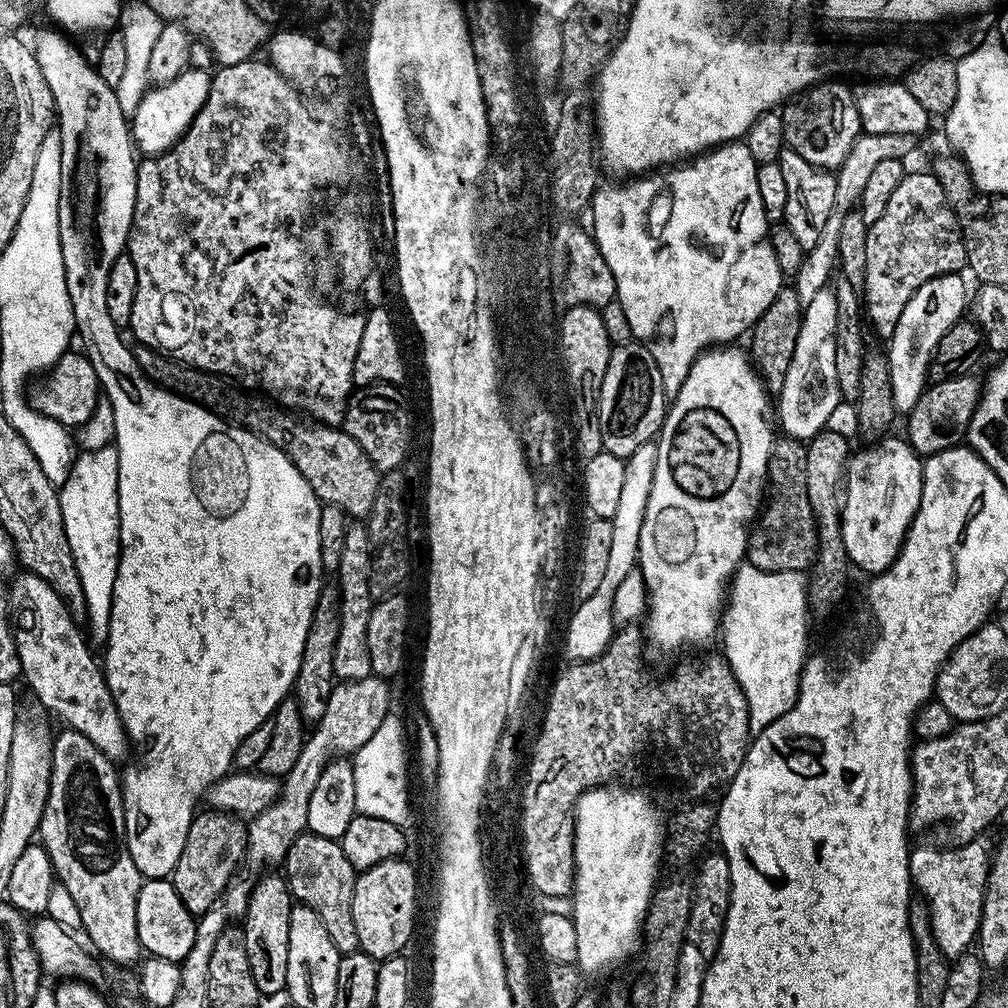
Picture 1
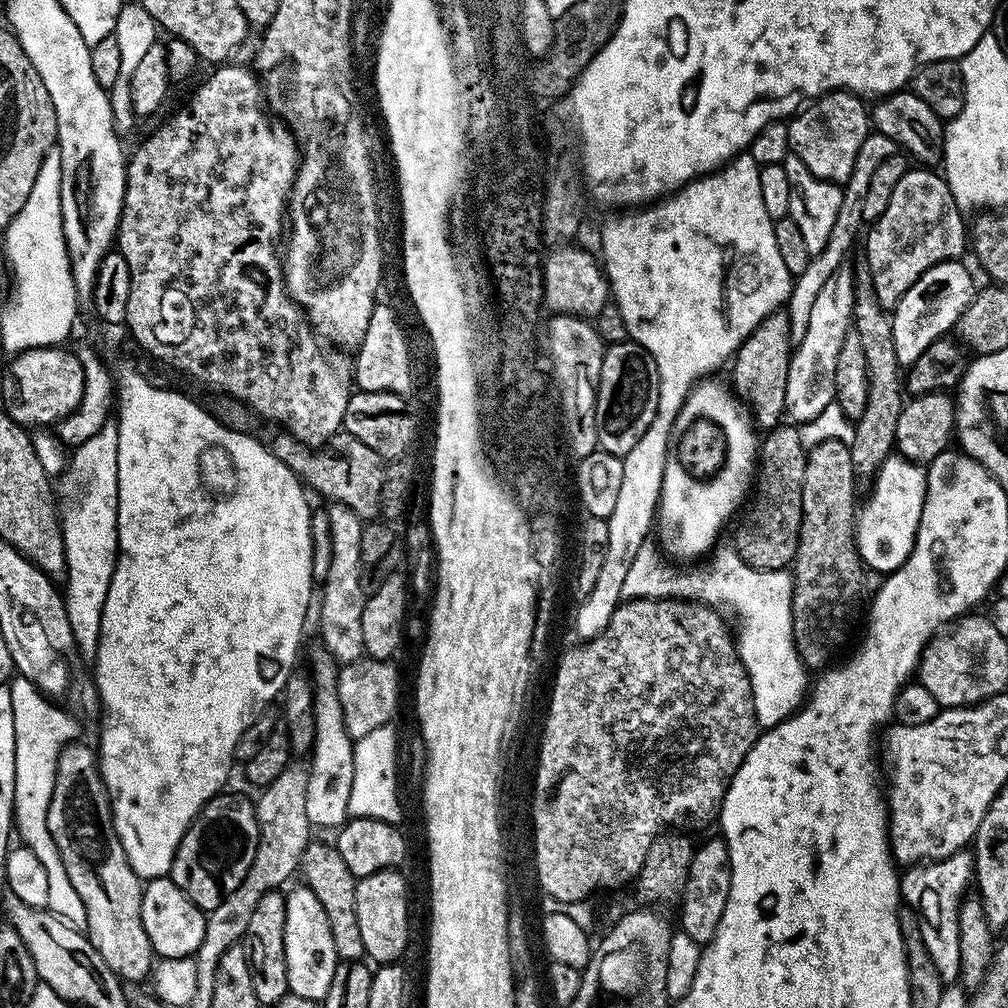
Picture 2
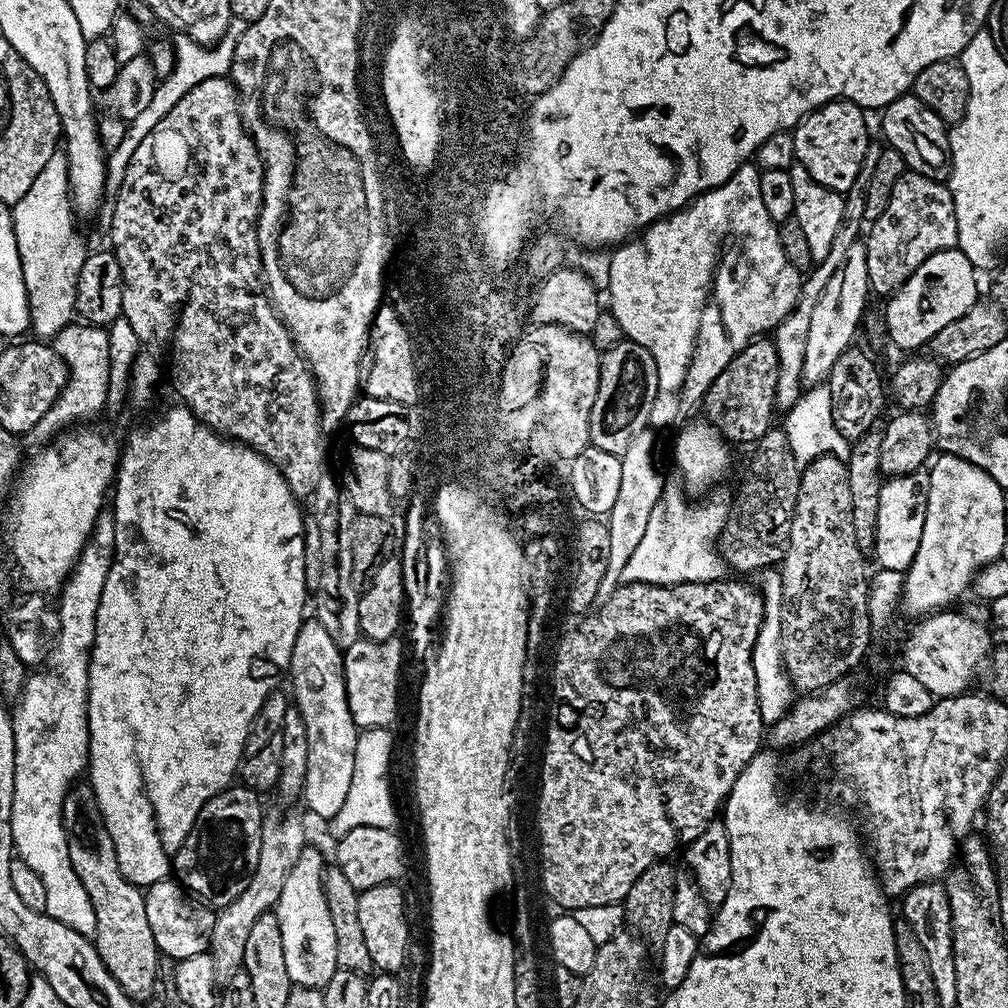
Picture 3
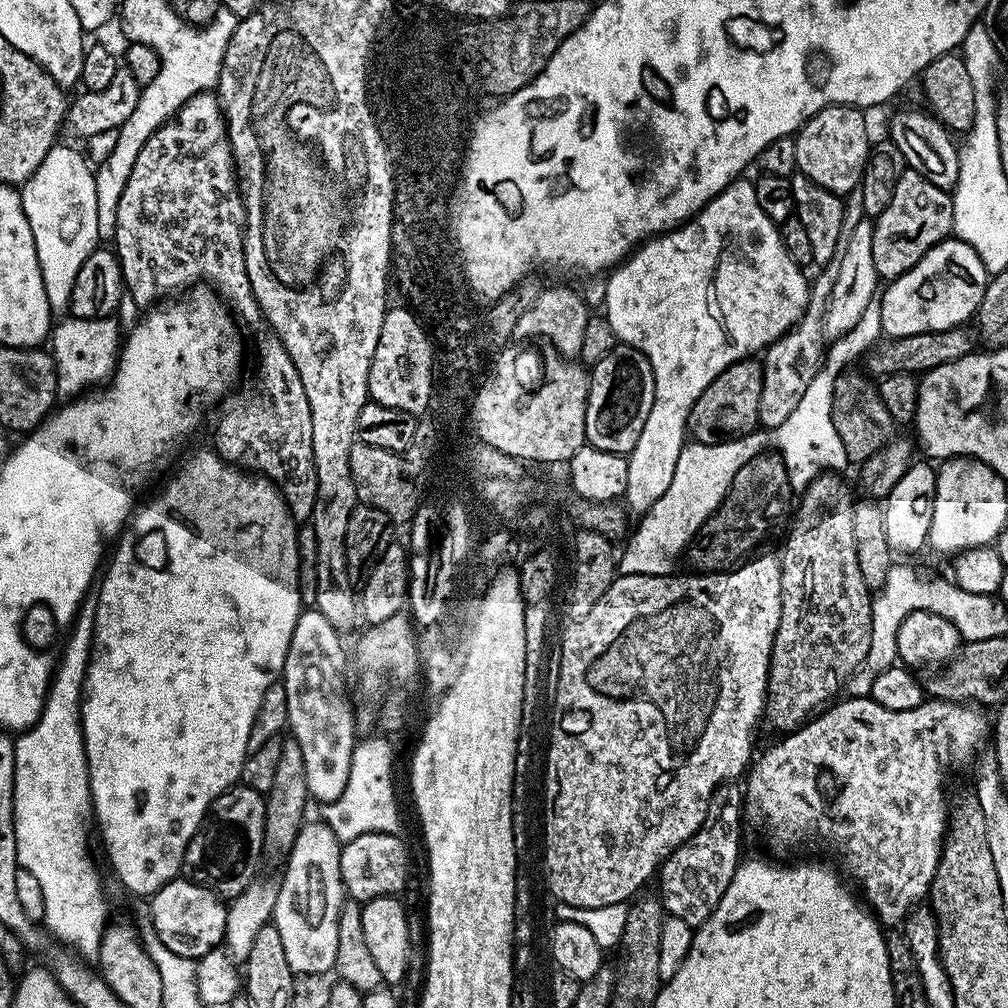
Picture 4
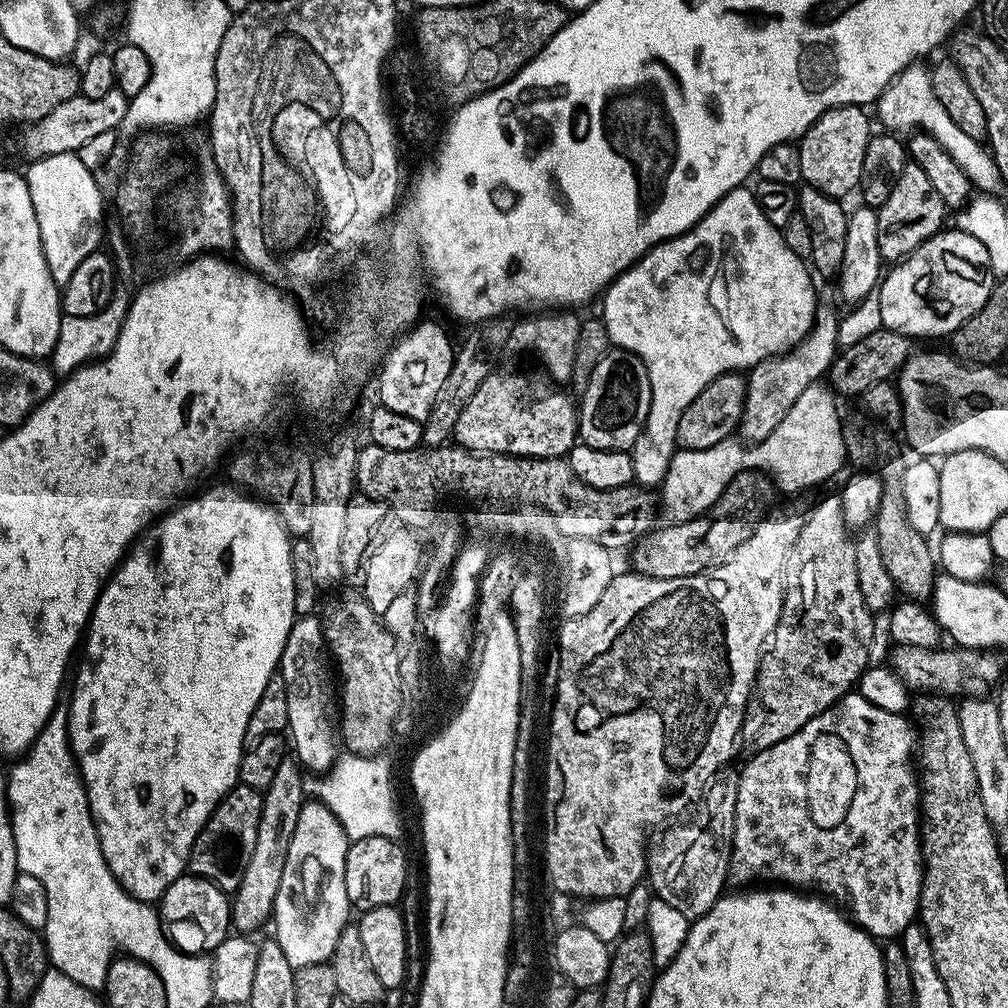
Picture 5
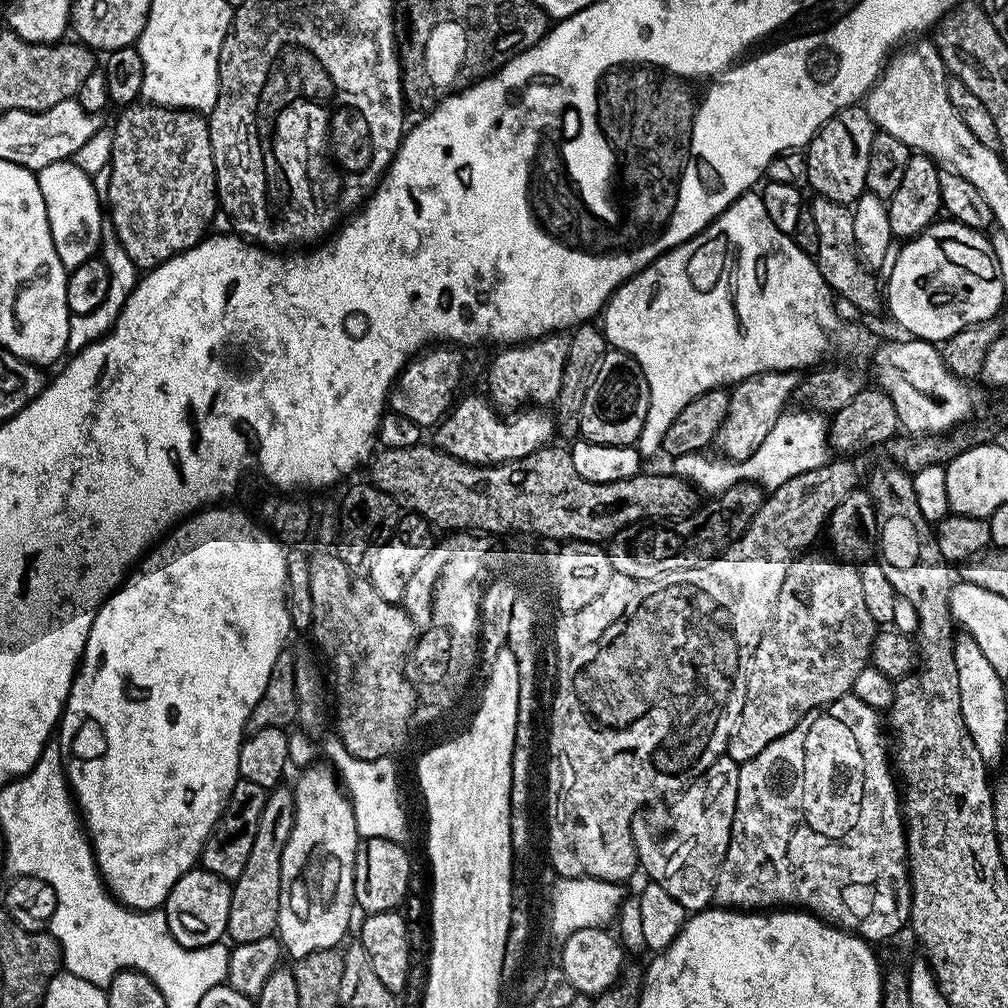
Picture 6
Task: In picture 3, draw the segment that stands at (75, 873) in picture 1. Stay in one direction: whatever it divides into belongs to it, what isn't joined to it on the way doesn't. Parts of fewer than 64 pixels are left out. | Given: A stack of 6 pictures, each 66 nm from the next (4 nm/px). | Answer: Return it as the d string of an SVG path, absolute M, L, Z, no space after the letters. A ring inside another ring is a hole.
M73 783L64 799L64 828L68 832L70 862L94 906L94 943L106 970L110 970L114 982L122 986L131 1000L143 1002L157 991L156 975L160 972L162 953L156 948L150 921L146 919L144 892L121 874L116 847L104 825L92 785L80 783Z

